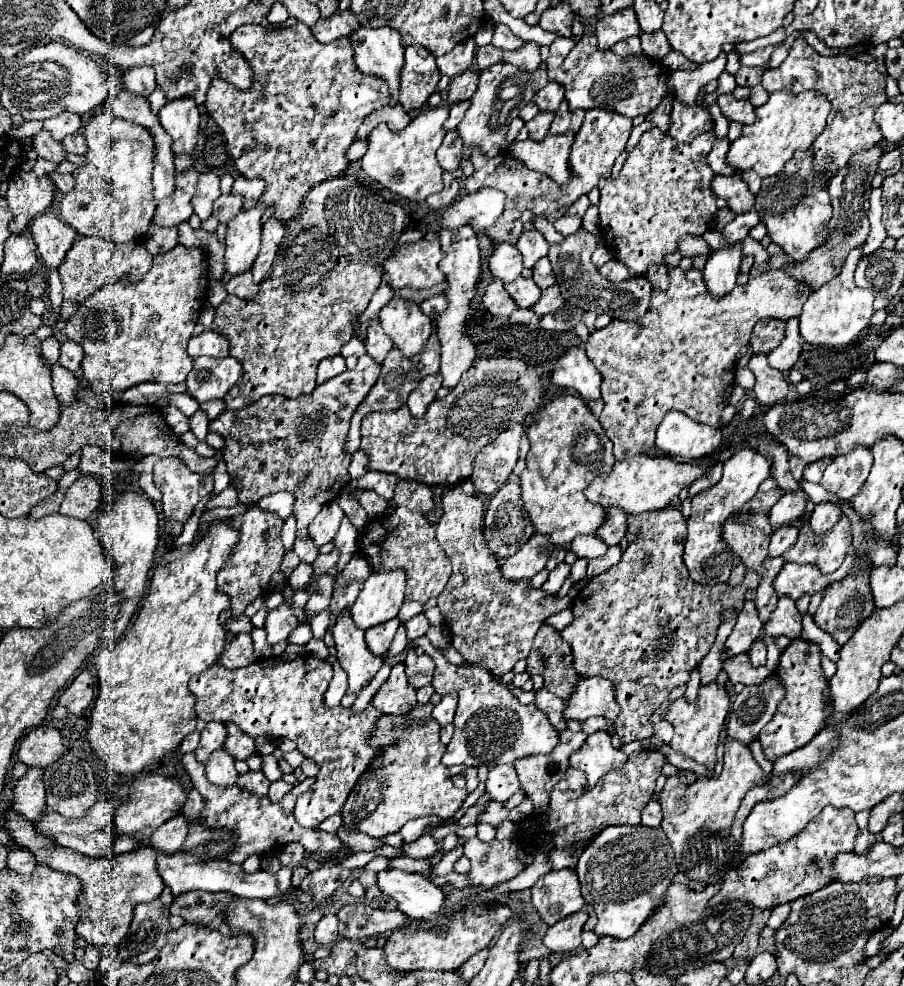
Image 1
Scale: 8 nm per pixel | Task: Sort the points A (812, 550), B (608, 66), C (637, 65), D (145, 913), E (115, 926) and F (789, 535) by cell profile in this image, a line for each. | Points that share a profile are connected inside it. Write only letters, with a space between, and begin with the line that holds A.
A
B C
D
E
F

